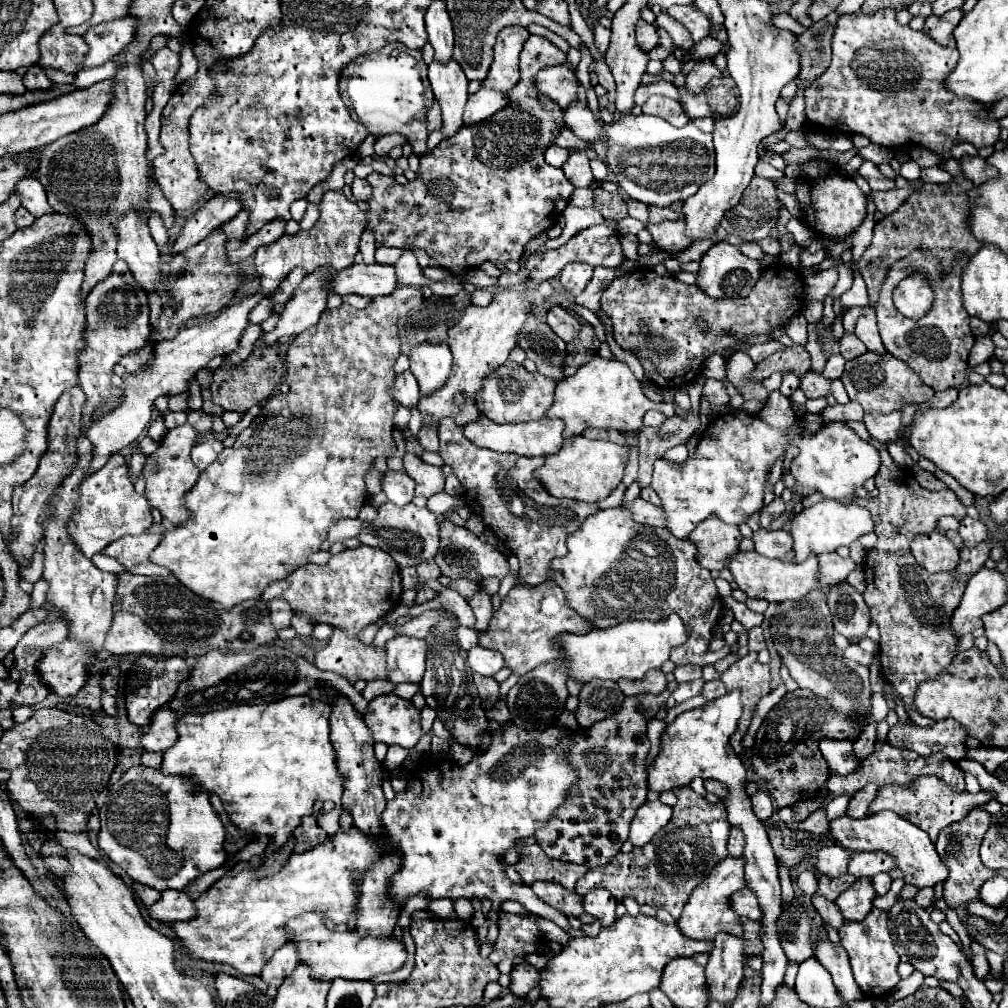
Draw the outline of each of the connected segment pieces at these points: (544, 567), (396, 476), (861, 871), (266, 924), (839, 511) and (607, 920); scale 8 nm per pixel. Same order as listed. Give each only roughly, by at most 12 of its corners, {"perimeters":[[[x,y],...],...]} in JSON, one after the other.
{"perimeters":[[[440,422],[466,504],[536,586],[596,504],[552,498],[544,458],[472,446]],[[386,470],[382,492],[396,506],[410,504],[414,482],[406,472]],[[850,854],[848,874],[870,878],[890,872],[888,854]],[[360,830],[292,854],[238,864],[172,922],[190,958],[260,974],[318,912],[356,914],[382,850]],[[824,500],[792,518],[794,560],[874,530],[868,510]],[[608,890],[584,896],[584,910],[604,928],[616,922],[616,900]]]}

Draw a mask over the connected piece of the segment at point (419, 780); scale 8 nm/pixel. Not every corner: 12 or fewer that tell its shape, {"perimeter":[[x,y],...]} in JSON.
{"perimeter":[[560,728],[418,766],[382,814],[404,904],[516,900],[570,930],[502,860],[564,802]]}

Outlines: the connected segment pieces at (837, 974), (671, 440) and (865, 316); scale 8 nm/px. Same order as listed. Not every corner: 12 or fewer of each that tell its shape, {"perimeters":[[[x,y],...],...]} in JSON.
{"perimeters":[[[818,938],[814,958],[832,974],[844,1002],[864,998],[848,954]],[[688,410],[658,428],[640,428],[638,486],[650,486],[652,466],[700,428]],[[872,306],[860,308],[854,334],[874,354],[886,354]]]}

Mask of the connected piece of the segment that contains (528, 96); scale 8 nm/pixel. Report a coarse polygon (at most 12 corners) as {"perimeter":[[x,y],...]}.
{"perimeter":[[520,54],[512,106],[444,138],[402,186],[378,172],[376,248],[464,274],[520,260],[574,186],[544,160],[560,106]]}

